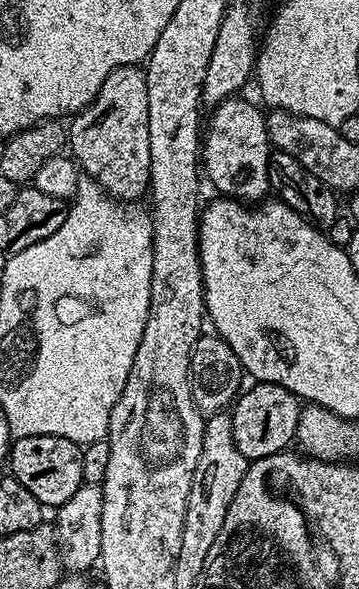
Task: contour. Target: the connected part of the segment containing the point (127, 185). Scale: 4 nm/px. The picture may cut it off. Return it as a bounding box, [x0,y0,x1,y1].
[69,64,149,202]

